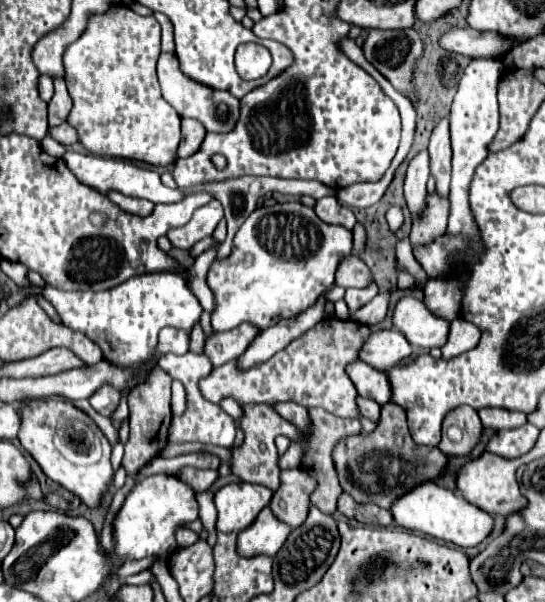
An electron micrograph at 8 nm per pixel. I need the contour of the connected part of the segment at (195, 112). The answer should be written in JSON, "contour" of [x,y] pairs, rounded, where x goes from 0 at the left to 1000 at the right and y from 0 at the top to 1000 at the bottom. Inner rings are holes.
{"contour":[[[295,88],[288,101],[288,128],[295,140],[299,163],[321,179],[332,196],[365,199],[380,219],[420,219],[435,206],[439,196],[439,166],[420,153],[387,150],[372,140],[361,140],[347,130],[336,130],[328,116],[328,100],[321,88]]]}

